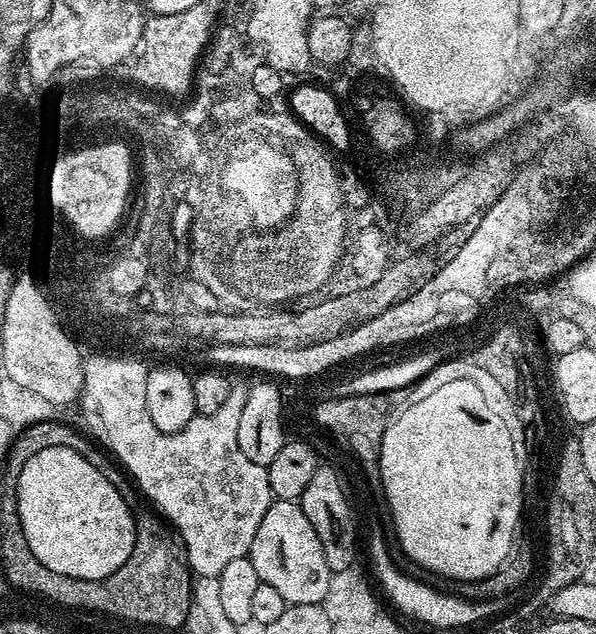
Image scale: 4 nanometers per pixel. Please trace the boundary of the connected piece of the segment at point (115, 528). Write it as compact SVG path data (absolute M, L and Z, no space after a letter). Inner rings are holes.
M55 445L34 451L19 474L16 495L19 521L31 552L56 573L106 575L134 544L132 525L123 517L126 502L119 489L75 449Z

